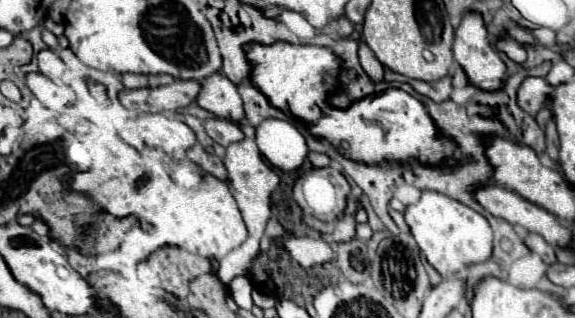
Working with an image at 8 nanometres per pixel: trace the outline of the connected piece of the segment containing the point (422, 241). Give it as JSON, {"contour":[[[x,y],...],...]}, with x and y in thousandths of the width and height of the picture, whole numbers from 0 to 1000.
{"contour":[[[734,604],[727,642],[706,648],[703,692],[744,830],[769,868],[831,824],[845,824],[856,805],[856,717],[849,692],[817,648],[765,604]]]}

